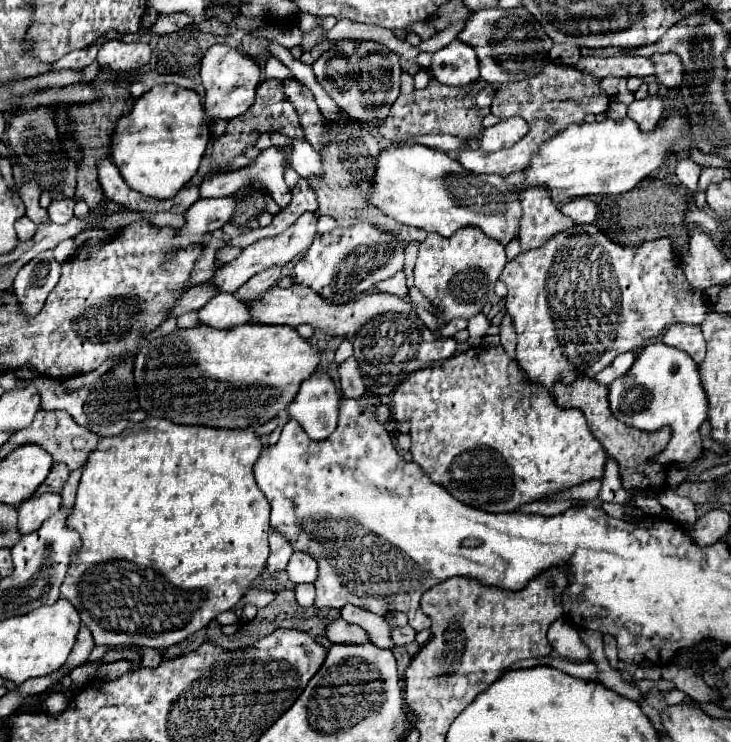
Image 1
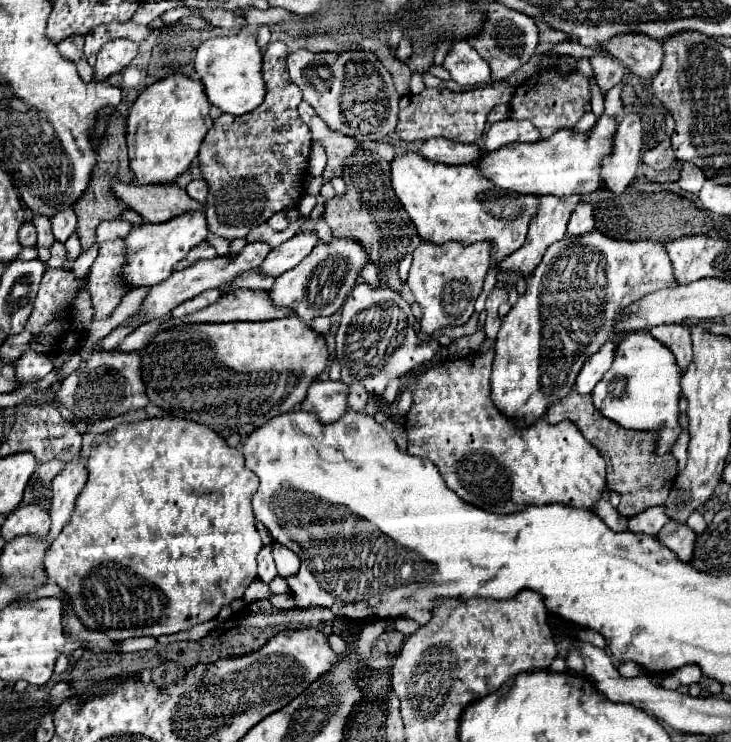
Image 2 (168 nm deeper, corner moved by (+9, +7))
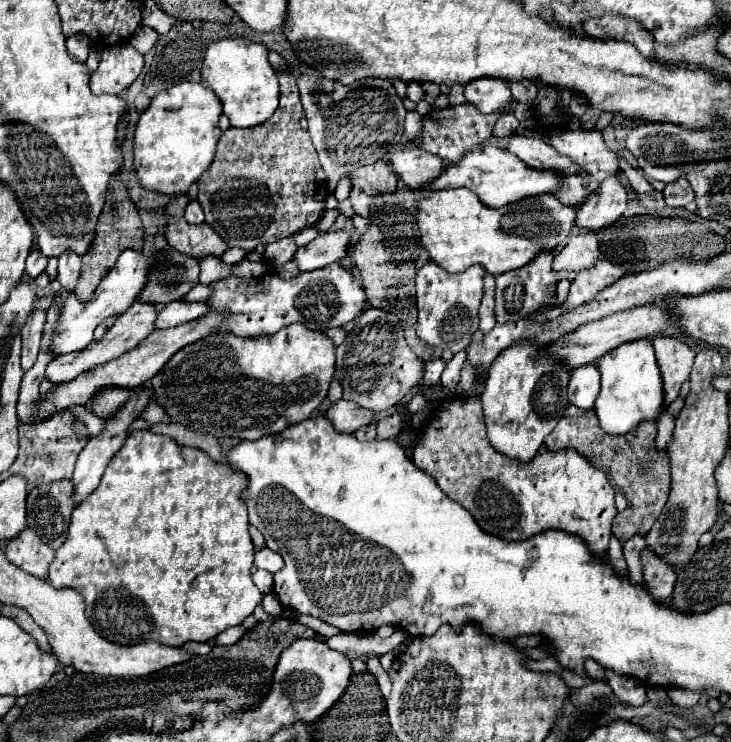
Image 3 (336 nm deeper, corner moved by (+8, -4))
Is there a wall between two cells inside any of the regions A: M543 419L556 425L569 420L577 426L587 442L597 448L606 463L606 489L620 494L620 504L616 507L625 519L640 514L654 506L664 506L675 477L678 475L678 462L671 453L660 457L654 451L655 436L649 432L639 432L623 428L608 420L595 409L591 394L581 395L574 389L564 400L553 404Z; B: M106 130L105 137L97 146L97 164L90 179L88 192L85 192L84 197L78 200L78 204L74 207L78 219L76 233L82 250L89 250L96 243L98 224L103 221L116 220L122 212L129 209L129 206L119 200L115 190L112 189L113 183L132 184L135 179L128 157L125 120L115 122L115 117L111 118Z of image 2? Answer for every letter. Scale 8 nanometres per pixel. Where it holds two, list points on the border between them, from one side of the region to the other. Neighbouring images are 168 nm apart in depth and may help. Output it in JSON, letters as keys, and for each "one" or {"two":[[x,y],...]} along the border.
{"A":"one","B":"one"}

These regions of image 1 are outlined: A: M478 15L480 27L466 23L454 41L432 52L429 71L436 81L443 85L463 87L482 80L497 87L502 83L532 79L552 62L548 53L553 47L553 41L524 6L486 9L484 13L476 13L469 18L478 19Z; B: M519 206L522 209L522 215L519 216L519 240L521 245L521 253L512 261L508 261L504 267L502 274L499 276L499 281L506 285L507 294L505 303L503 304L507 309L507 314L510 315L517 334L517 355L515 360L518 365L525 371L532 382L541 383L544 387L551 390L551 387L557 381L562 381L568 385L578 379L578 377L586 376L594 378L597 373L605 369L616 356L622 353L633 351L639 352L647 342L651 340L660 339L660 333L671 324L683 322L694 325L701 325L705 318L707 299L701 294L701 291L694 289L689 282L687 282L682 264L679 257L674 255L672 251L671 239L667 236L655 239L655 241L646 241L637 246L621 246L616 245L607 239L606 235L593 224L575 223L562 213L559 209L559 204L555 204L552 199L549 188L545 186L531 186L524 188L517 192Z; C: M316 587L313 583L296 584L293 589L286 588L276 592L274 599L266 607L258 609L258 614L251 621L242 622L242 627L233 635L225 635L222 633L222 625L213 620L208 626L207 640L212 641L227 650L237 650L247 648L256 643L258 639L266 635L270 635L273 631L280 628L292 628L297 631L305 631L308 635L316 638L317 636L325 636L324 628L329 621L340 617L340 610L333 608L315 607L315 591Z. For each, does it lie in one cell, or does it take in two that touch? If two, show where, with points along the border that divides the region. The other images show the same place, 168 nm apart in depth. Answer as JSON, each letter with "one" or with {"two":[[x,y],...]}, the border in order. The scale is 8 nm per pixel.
{"A":{"two":[[457,38],[465,42],[474,51],[478,61],[479,79]]},"B":{"two":[[574,221],[566,230],[561,230],[551,235],[539,246],[521,251]]},"C":{"two":[[293,589],[293,596],[303,606],[313,605]]}}

